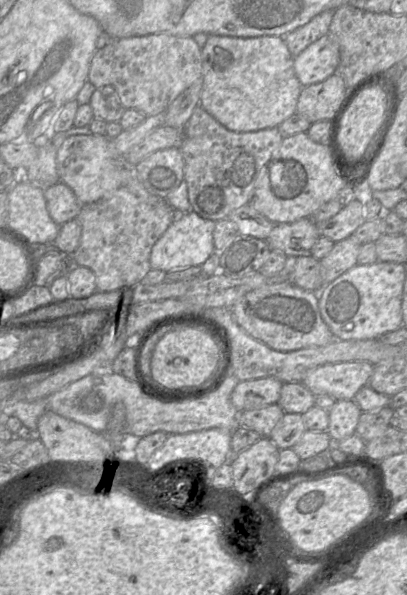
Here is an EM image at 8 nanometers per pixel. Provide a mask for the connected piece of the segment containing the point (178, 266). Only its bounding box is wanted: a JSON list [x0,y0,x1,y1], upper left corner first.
[150,211,216,271]

